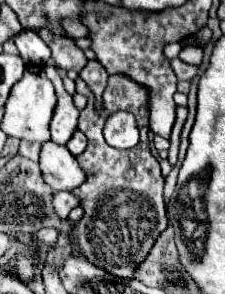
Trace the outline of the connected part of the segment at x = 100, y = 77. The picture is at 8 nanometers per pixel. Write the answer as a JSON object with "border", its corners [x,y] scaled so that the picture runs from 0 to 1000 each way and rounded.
{"border":[[[418,201],[418,207],[391,207],[391,221],[356,241],[356,262],[391,282],[391,296],[418,310],[427,330],[427,378],[453,384],[453,316],[462,296],[471,296],[471,269],[480,269],[480,248],[462,241],[462,228],[444,228],[444,214]]]}

